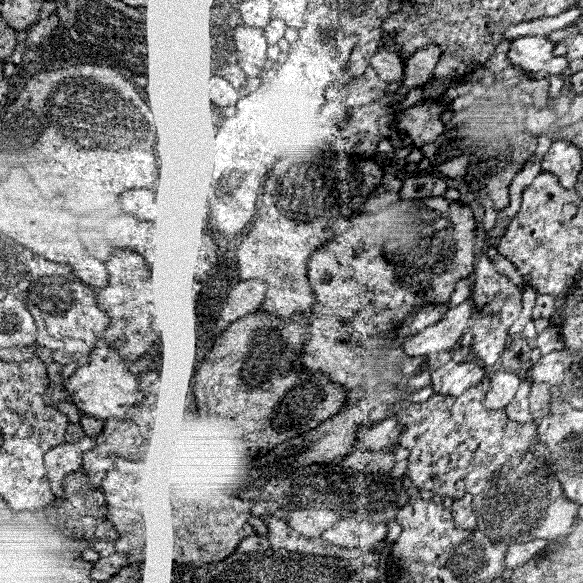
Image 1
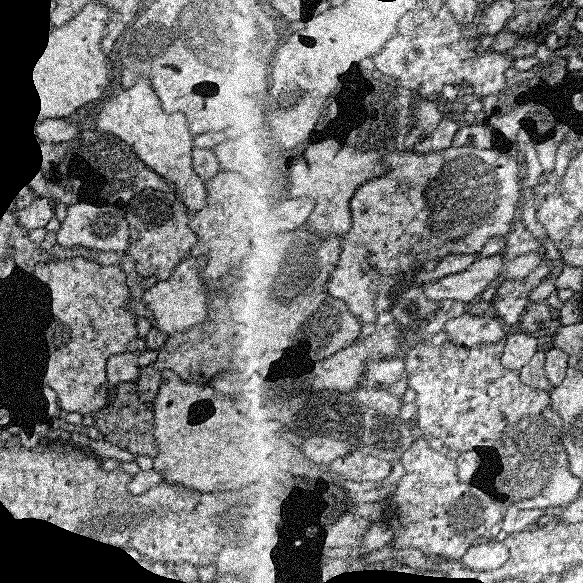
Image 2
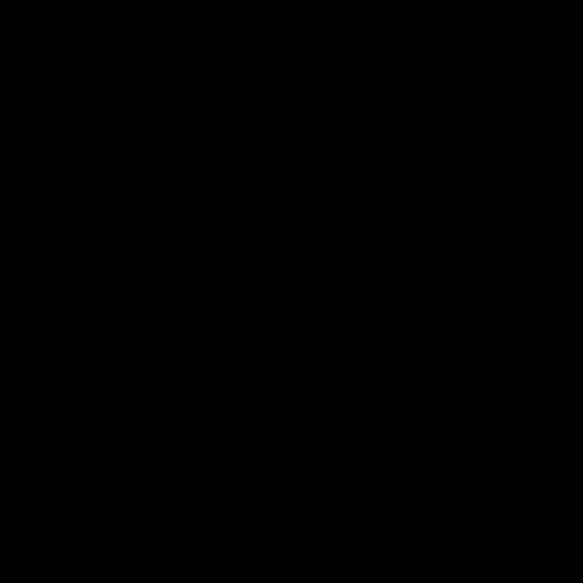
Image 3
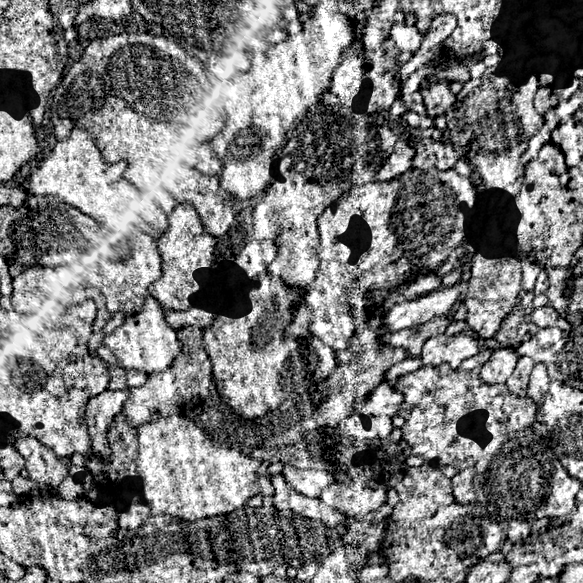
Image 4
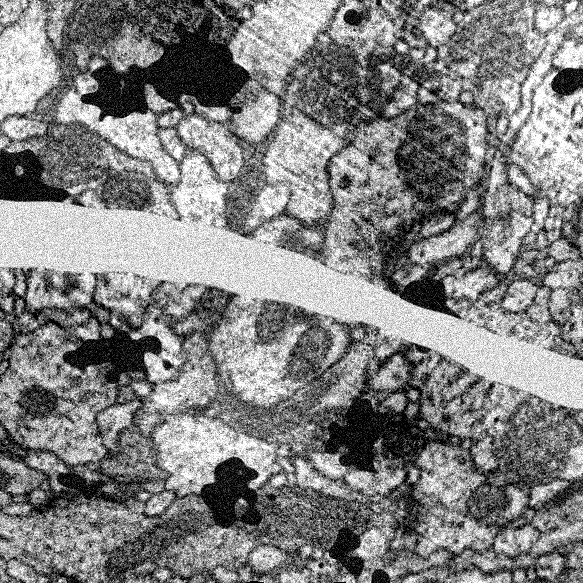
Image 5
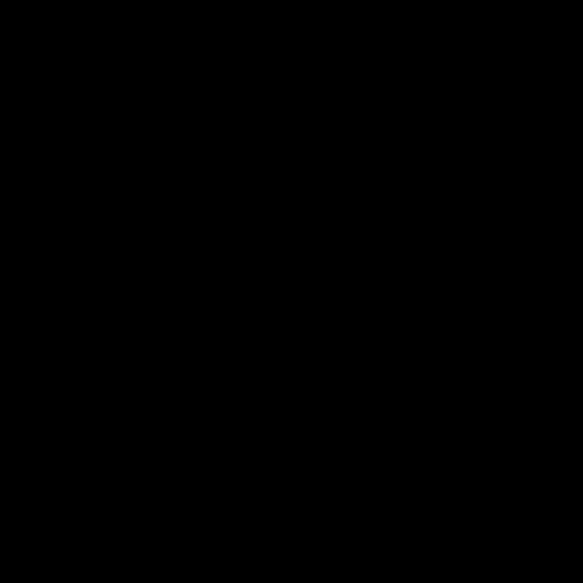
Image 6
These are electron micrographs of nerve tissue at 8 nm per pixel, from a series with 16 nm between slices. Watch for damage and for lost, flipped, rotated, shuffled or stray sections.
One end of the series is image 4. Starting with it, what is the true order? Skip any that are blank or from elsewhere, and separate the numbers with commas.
4, 5, 1, 2

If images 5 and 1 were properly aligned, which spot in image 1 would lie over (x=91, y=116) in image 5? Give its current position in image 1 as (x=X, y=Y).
(x=8, y=224)

